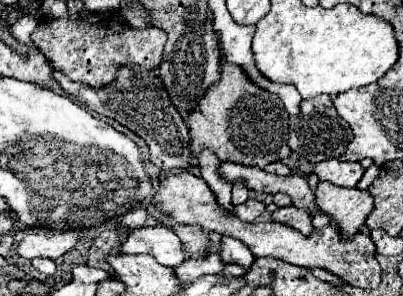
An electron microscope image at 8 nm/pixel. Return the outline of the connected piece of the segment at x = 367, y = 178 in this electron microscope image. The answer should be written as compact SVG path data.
M370 166L366 172L364 172L364 176L360 178L360 182L358 182L358 190L368 190L368 186L374 182L374 178L378 176L378 172L380 172L380 168L378 166Z

